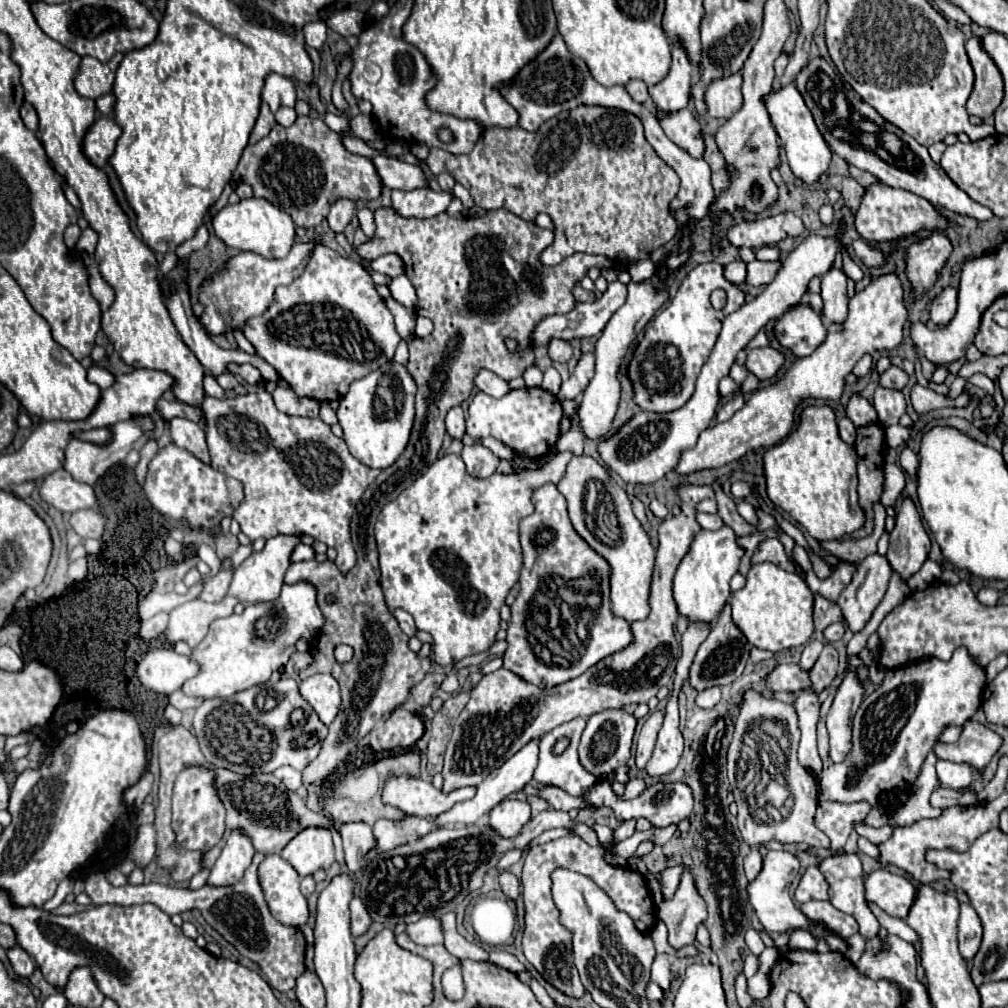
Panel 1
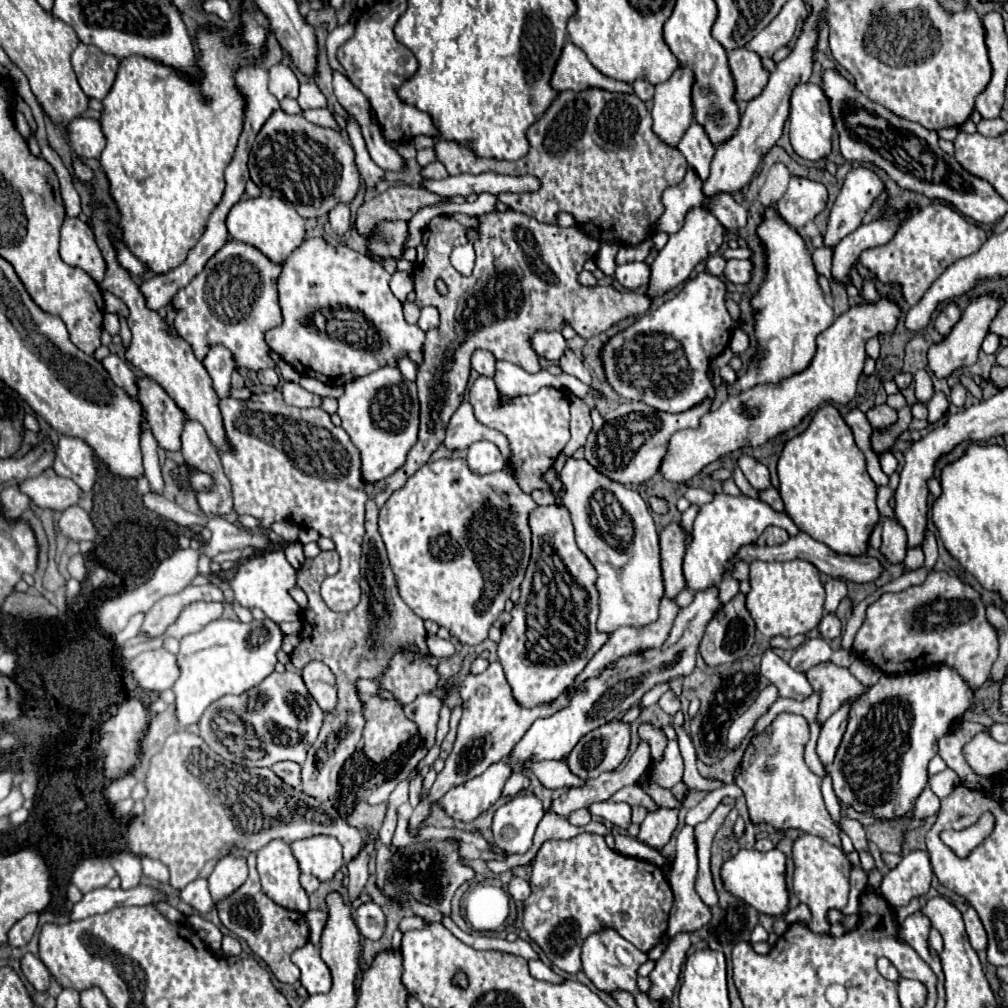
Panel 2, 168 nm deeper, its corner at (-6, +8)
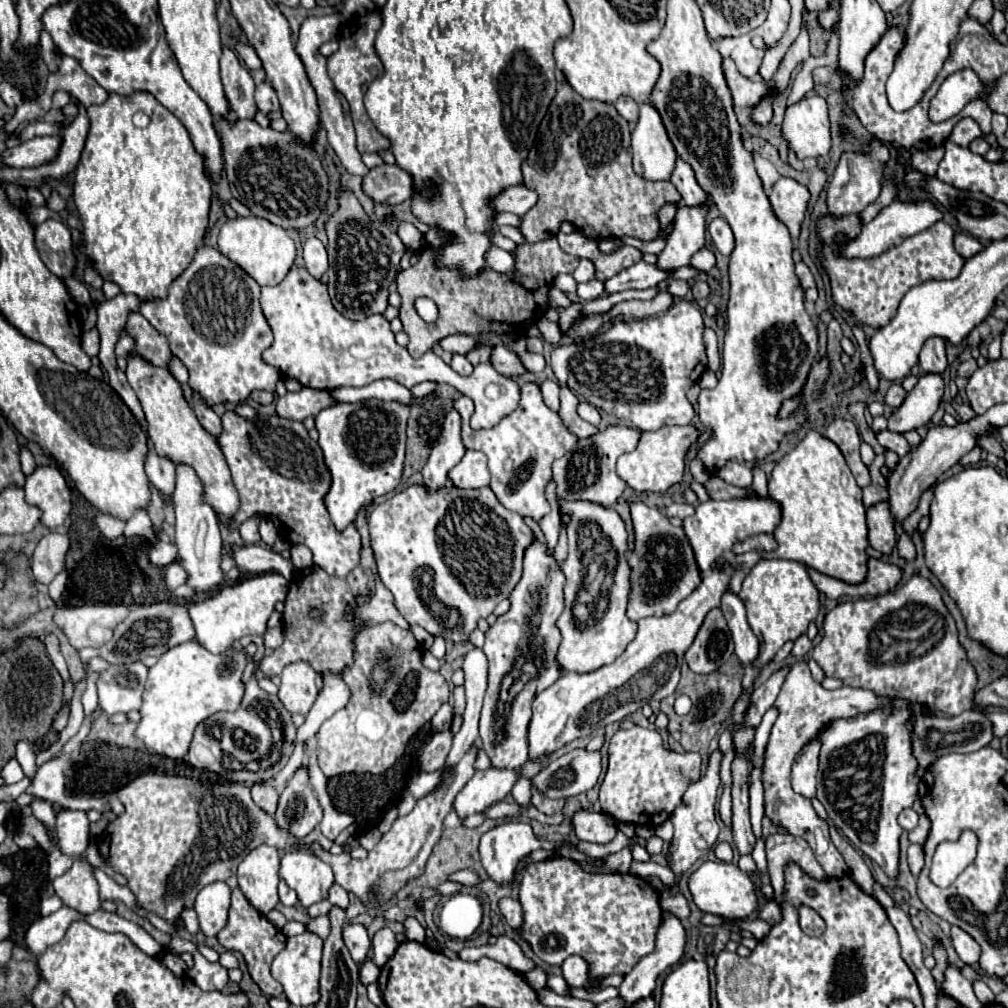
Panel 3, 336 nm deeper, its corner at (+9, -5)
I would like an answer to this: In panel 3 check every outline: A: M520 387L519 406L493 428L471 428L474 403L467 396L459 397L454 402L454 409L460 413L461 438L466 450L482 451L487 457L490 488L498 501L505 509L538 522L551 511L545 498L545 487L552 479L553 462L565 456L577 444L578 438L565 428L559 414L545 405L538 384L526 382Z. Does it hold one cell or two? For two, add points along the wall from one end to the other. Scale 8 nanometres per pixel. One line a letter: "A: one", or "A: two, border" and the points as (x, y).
A: one

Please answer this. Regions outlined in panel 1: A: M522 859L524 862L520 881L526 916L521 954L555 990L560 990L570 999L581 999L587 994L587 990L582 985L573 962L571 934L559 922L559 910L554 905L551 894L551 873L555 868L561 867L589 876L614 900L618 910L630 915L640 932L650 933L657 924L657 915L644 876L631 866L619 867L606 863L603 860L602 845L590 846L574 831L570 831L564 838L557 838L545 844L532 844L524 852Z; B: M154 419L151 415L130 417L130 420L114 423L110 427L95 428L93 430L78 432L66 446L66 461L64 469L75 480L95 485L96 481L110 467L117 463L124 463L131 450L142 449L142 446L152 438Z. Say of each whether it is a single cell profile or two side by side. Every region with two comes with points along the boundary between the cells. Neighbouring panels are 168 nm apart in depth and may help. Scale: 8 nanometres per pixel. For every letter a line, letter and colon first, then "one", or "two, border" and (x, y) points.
A: one
B: two, border (109, 427), (109, 435), (101, 443), (96, 443), (82, 437), (75, 437)

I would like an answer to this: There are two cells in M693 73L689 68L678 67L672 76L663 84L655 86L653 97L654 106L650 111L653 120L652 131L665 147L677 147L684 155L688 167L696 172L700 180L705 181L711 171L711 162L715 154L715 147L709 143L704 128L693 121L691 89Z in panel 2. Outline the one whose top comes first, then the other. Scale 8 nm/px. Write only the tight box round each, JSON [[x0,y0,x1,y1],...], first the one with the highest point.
[[652,67,693,147],[677,121,715,181]]

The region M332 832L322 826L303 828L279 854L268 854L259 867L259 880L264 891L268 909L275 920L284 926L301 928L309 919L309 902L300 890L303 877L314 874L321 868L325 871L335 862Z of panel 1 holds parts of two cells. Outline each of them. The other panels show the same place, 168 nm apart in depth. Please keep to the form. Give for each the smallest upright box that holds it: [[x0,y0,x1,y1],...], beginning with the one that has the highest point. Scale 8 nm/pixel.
[[279,826,335,877],[259,854,309,928]]

